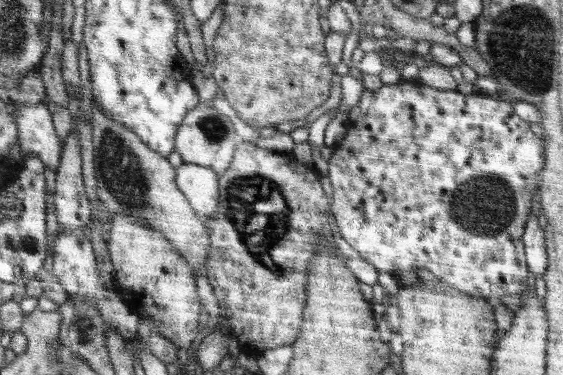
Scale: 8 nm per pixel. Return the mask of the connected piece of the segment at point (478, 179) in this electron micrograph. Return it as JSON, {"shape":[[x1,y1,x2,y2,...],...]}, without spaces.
{"shape":[[402,81,397,84,389,84,381,86,377,91,365,90,362,92,361,97,353,107,351,107,348,119,347,119,347,133,343,138,341,143,338,143,337,147,334,147,333,156,329,163,329,179,331,180,331,185,333,186,333,203,331,205,333,216,337,221,337,227,340,229,341,237,349,244,353,249,356,249,360,256,368,261,375,269,378,269,382,276,391,275,396,269,401,271,411,271,414,269,427,269,431,271,433,275,437,275,443,283,451,285,451,287,456,288,459,292,464,292,469,296,475,296,477,298,486,298,490,301,497,300,505,295,525,294,525,289,527,289,527,277,529,277,529,269,525,265,525,255,523,255,523,243,521,243,521,235,524,235,524,231,527,229,529,221,529,211,531,211,531,197,533,197,533,189,539,187,541,183,542,173,544,167,547,163,546,159,546,145,545,139,539,138,533,131,529,128,530,122,527,122,520,118,512,107,511,100,504,97,502,99,496,99,493,95,483,95,481,93,472,93,464,96,457,91,440,90,434,87,429,87,423,84,421,81]]}

